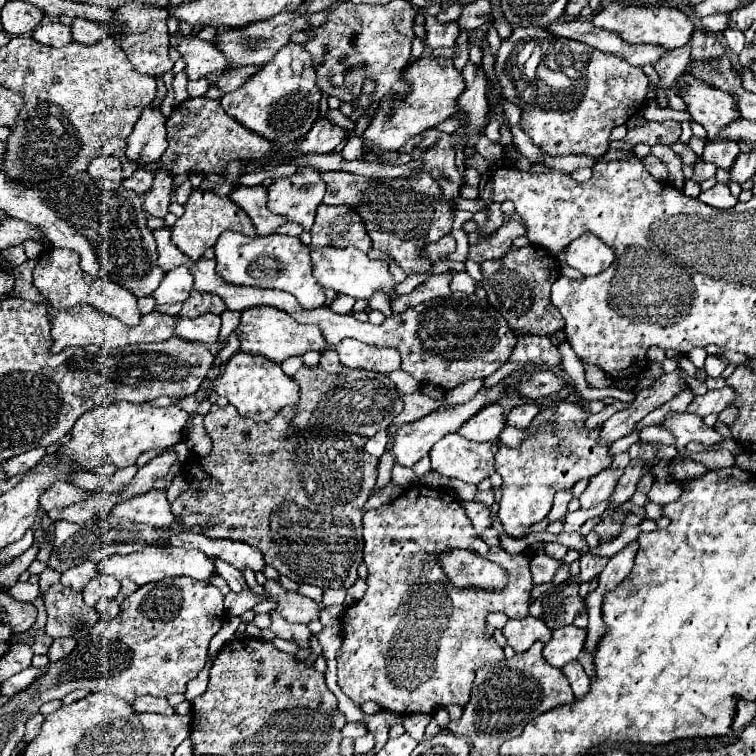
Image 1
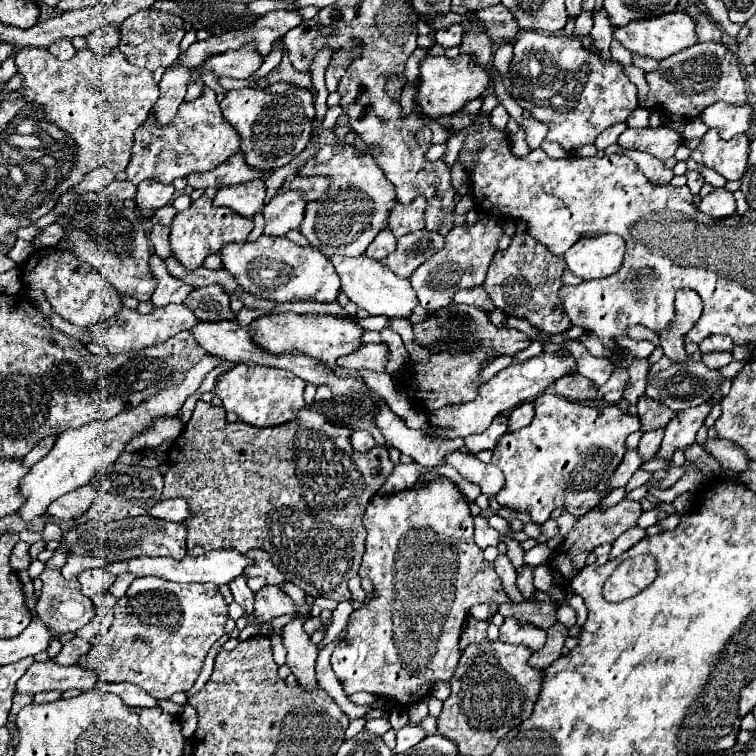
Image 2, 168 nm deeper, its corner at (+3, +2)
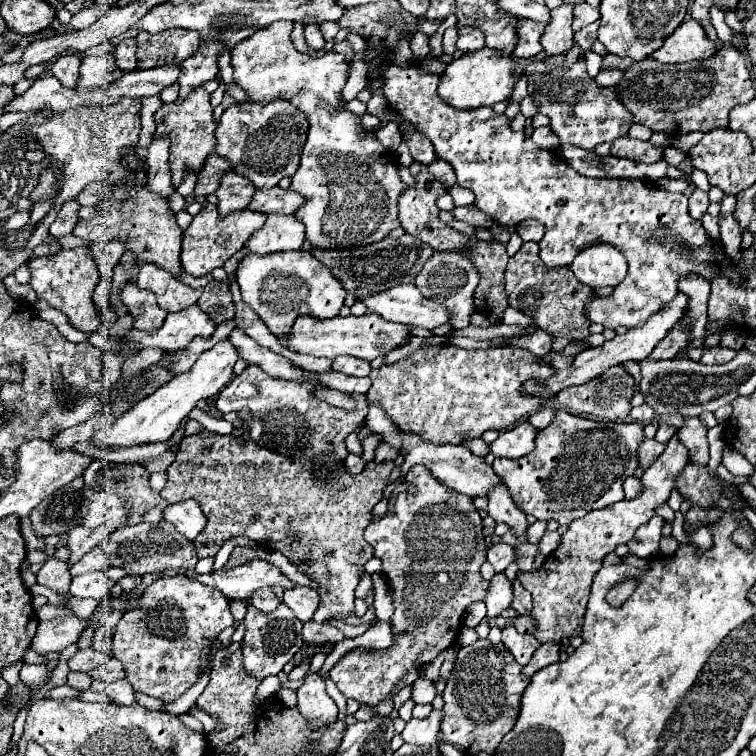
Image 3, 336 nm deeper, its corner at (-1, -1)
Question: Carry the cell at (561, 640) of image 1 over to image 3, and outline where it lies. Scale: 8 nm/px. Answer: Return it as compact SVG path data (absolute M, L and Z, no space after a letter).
M544 643L544 645L540 645L540 649L532 655L532 659L528 661L528 665L522 667L522 673L530 677L536 671L540 671L542 667L556 663L558 657L560 657L560 651L558 649L560 649L560 645L556 645L556 643Z

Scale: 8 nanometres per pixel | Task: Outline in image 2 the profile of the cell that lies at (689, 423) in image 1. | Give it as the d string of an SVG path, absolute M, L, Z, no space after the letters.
M720 438L706 440L704 448L710 456L714 456L720 462L722 468L728 468L728 470L734 470L734 472L746 470L748 454L740 446L732 444L730 440L720 440Z

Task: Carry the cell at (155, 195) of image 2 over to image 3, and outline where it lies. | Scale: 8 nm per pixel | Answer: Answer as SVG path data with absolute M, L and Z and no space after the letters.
M156 137L150 141L150 145L146 147L148 155L146 155L146 163L148 163L148 187L152 193L170 197L174 193L174 185L170 181L170 165L168 165L168 153L170 149L170 139L164 137Z

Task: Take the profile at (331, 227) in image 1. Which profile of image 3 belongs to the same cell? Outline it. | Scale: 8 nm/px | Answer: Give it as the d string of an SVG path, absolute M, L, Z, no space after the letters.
M276 21L268 27L256 31L252 37L240 41L232 51L232 69L234 69L234 83L244 89L250 101L266 105L274 99L284 99L296 105L300 111L308 115L308 139L302 151L302 161L298 171L292 175L290 189L300 193L306 201L294 213L300 223L306 227L306 239L314 247L346 247L346 245L370 245L382 241L392 229L400 225L398 221L398 197L406 189L398 175L398 161L394 155L380 145L374 135L366 135L366 129L360 125L360 117L344 109L342 101L342 87L348 79L348 61L344 55L338 53L324 53L324 55L308 55L300 53L290 33L294 23Z

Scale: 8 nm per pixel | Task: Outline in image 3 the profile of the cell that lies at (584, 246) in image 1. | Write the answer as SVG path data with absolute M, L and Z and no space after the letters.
M600 243L576 255L570 269L580 283L592 289L608 287L608 285L616 287L626 277L628 263L616 247L608 247L606 243Z

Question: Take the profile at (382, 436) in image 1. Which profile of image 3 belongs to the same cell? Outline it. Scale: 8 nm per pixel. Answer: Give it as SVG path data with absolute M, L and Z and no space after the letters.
M350 453L344 461L344 469L350 473L350 475L358 475L362 469L364 469L364 463L362 463L362 457Z

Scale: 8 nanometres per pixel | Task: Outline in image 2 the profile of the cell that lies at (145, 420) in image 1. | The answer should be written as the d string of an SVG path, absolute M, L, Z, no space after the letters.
M160 416L158 420L154 418L138 436L134 436L126 444L126 452L134 456L134 454L144 452L148 448L160 446L164 440L174 442L182 430L184 430L184 422L178 416Z

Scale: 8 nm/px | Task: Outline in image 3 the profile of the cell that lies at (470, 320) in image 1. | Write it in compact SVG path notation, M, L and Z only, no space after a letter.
M538 329L538 331L534 331L532 335L526 335L526 337L512 337L512 341L510 341L508 345L524 347L524 349L532 351L534 355L542 357L542 355L546 355L546 353L552 351L552 341L554 341L552 335L548 335L546 331Z

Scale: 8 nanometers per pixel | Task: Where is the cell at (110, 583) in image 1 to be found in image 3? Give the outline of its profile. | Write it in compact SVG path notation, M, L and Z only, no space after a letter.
M92 571L92 573L72 577L70 593L74 597L92 597L100 601L110 593L112 587L114 587L114 581L104 571Z

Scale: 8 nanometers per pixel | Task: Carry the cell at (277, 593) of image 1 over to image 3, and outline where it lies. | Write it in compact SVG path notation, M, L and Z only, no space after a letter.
M264 587L264 589L258 589L252 593L252 605L256 609L260 609L262 613L272 613L280 605L280 601L270 587Z

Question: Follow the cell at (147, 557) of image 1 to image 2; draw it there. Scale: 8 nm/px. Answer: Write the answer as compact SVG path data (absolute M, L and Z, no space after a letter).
M212 550L212 552L204 552L202 556L190 556L190 554L186 554L182 560L140 556L136 560L112 562L112 564L108 564L108 570L114 576L130 572L136 578L140 578L140 576L158 576L158 578L166 578L166 580L174 580L174 582L212 582L216 586L222 586L222 584L228 584L230 580L234 580L236 576L240 576L242 570L248 564L252 564L252 560L246 558L244 554L236 552L236 550Z

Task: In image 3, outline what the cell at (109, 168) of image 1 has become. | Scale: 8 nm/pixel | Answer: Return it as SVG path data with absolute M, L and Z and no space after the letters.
M72 199L64 205L64 209L58 213L56 221L50 225L50 235L54 237L64 237L64 235L70 235L74 225L78 223L78 203Z

